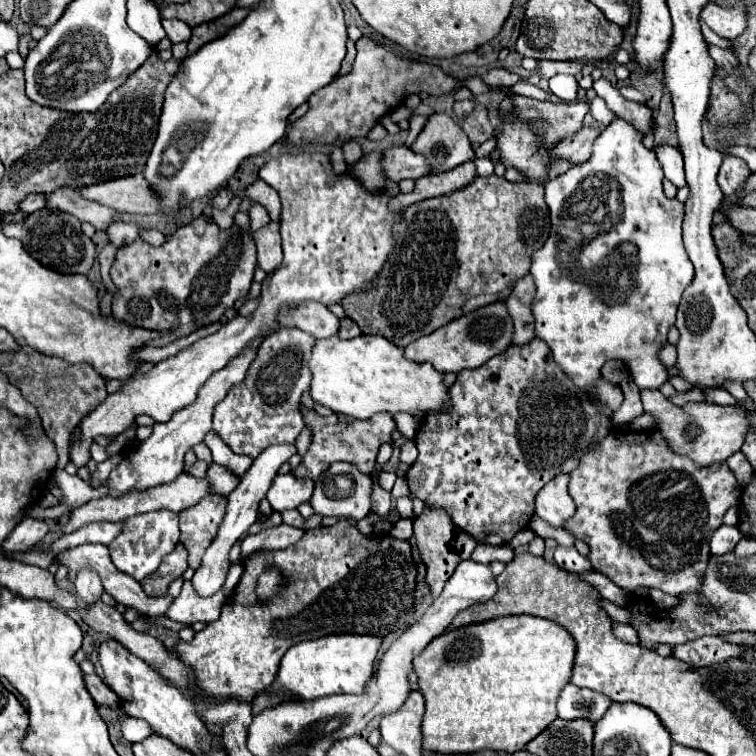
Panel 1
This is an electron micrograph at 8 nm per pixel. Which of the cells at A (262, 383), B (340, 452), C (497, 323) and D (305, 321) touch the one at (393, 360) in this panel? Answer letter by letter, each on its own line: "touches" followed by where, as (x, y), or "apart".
A: touches (308, 365)
B: touches (360, 418)
C: touches (421, 363)
D: touches (326, 337)

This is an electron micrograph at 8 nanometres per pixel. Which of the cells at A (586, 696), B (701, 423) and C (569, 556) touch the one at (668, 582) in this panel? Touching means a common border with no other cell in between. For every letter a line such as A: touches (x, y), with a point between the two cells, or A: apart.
A: apart
B: touches (683, 455)
C: touches (591, 563)

